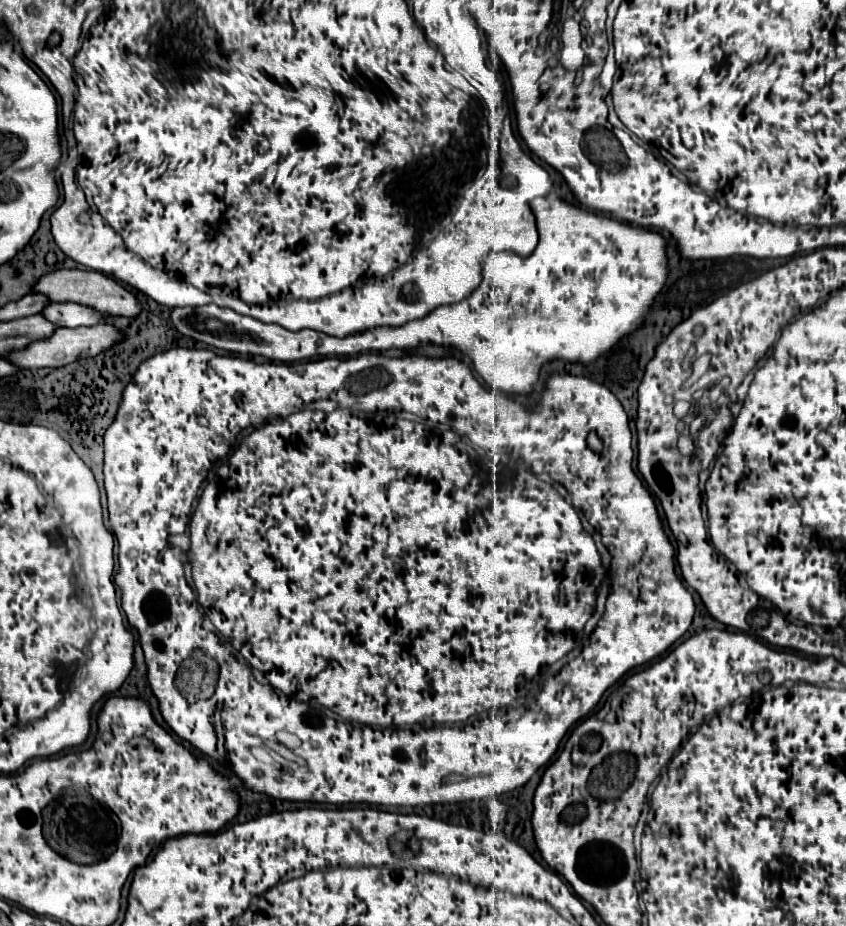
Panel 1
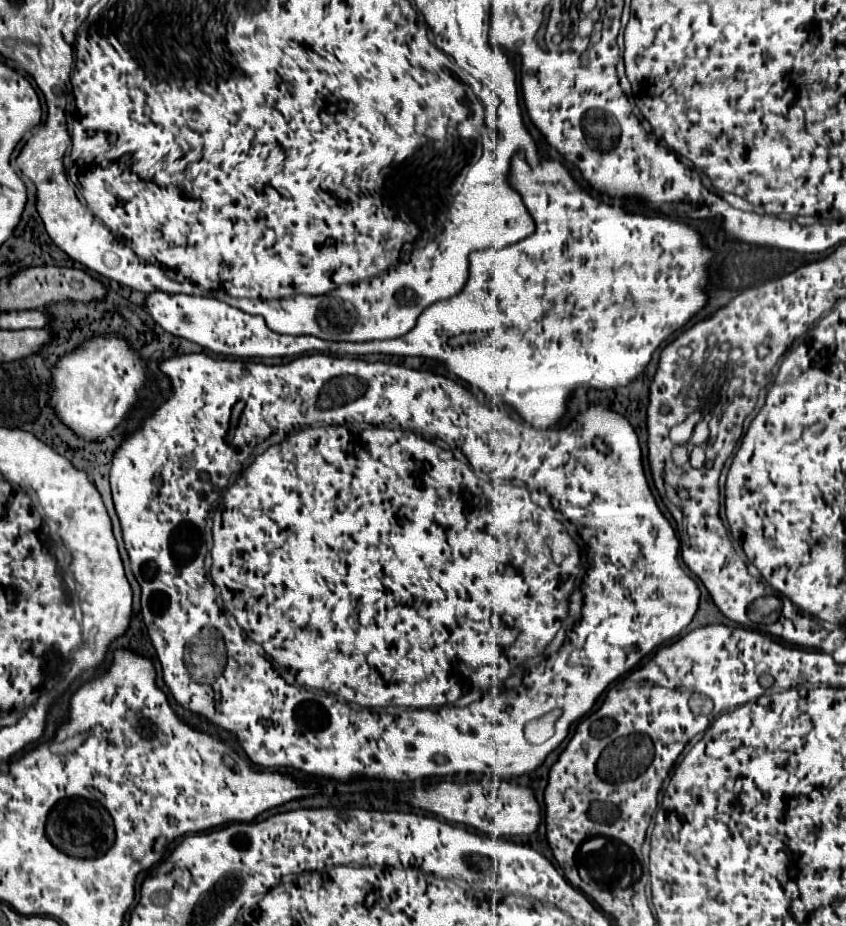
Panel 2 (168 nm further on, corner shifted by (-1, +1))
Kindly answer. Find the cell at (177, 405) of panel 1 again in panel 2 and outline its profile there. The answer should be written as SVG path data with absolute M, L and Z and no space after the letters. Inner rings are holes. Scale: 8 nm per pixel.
M187 353L187 355L173 355L173 357L169 357L169 359L163 359L163 361L159 363L159 371L169 379L169 383L171 383L171 395L169 395L165 401L161 401L159 407L151 409L151 411L143 417L143 425L141 425L141 427L137 427L135 431L129 431L129 433L125 435L123 443L121 443L121 445L115 449L115 453L113 453L113 465L111 465L111 475L109 475L111 491L113 491L113 503L115 503L115 511L117 511L117 515L119 515L121 529L123 529L125 549L127 549L129 559L131 559L133 575L135 575L135 579L137 579L139 585L141 585L141 613L143 613L143 623L147 625L147 635L149 635L149 639L151 639L151 643L153 643L153 647L155 647L157 659L159 659L159 663L161 663L161 669L163 669L163 681L165 681L167 689L171 691L173 699L177 701L177 705L183 707L185 711L197 715L197 717L203 717L209 725L215 725L215 727L223 729L225 733L229 733L231 737L235 737L237 745L239 745L239 747L245 751L245 755L247 755L255 765L259 765L259 767L269 767L269 769L289 767L289 769L303 771L305 775L309 775L309 777L313 777L313 779L321 779L321 777L325 777L325 779L335 779L335 781L339 781L339 783L349 783L349 781L355 781L355 779L373 779L373 781L379 781L379 779L381 779L381 781L387 781L387 783L415 783L415 781L421 781L421 779L427 779L427 777L447 777L447 775L471 775L471 777L519 777L519 775L531 773L531 771L535 771L535 769L545 761L545 757L547 757L551 751L555 751L555 749L561 745L561 741L563 741L563 739L567 737L567 733L569 733L569 725L571 725L573 721L581 719L583 715L587 715L587 713L591 711L591 707L595 705L597 697L607 689L609 683L613 683L613 681L619 679L621 675L625 675L625 673L629 673L633 667L637 667L639 661L641 661L645 655L653 653L657 647L661 647L661 645L665 645L667 641L675 639L675 637L677 637L677 635L691 623L691 619L693 619L697 612L697 605L699 605L699 589L697 589L697 583L695 583L695 581L681 569L681 565L679 565L679 561L677 561L677 555L679 555L679 541L677 541L677 537L675 537L675 531L673 531L671 523L669 523L669 521L665 519L665 515L659 511L659 507L657 507L657 503L655 503L655 497L653 497L653 493L651 493L651 489L649 489L649 483L647 483L647 479L645 479L645 471L643 471L643 463L641 463L641 447L639 447L639 439L637 439L637 435L635 435L631 423L629 423L623 415L617 415L615 411L609 411L609 409L605 409L605 407L591 405L591 407L581 409L581 411L577 413L575 421L571 421L567 427L535 429L535 427L531 427L531 425L527 425L527 423L515 423L513 417L509 417L505 411L501 411L501 409L497 409L497 407L493 407L493 405L489 405L489 403L481 403L481 401L479 401L467 387L463 387L461 383L457 383L457 381L451 379L451 377L445 377L445 375L439 375L439 373L431 373L431 371L417 371L417 369L409 369L409 367L403 367L403 365L391 365L391 363L381 363L381 361L377 361L377 363L369 363L369 361L363 361L363 359L335 357L335 355L325 355L325 353L301 355L293 359L293 361L289 361L289 363L280 365L251 363L251 361L243 361L243 359L215 359L209 357L209 355L205 355L205 353ZM275 431L283 431L283 433L287 433L285 439L283 439L281 443L275 443L275 445L271 445L269 449L265 449L261 455L257 455L257 457L255 457L255 459L241 471L241 467L245 465L245 461L247 461L251 449L253 449L259 441L263 441L265 437L269 437L269 435L275 433ZM431 437L433 437L433 439L445 439L451 447L459 447L459 449L463 451L463 455L469 459L471 465L465 463L465 461L461 461L461 459L457 459L457 457L453 455L453 451L435 445ZM471 467L489 473L493 479L521 479L529 489L547 491L547 493L551 495L551 503L553 503L553 507L555 507L555 509L561 509L561 513L563 513L567 519L571 519L571 523L577 527L577 533L587 541L587 553L589 553L589 557L591 557L591 567L589 567L589 571L585 573L585 578L582 578L582 583L579 587L582 594L585 595L585 607L583 607L583 617L581 617L581 621L575 625L573 633L569 633L569 641L564 643L555 654L550 656L549 659L543 659L537 667L528 668L526 672L524 672L523 685L515 689L505 687L505 681L507 681L505 675L513 677L513 671L515 671L517 667L523 667L529 659L537 659L537 657L541 657L541 655L545 653L547 645L555 639L557 631L561 629L561 623L569 617L569 597L571 597L571 593L577 589L577 579L583 575L581 553L579 553L579 547L577 547L575 539L567 533L565 525L555 517L555 511L553 511L553 509L541 509L537 503L533 503L533 501L529 499L529 489L515 489L515 493L503 493L503 495L495 495L495 499L491 499L491 497L487 497L487 495L483 493L483 487L479 485L479 477L473 473ZM237 471L241 471L239 477L229 485L229 477L235 475ZM215 499L219 499L219 505L217 505L215 511L213 511L213 547L211 547L211 533L209 533L209 525L207 525L207 511L211 509L211 505L213 505ZM209 549L211 549L211 569L209 569L211 581L213 581L213 585L219 587L219 591L221 591L221 599L223 599L223 607L225 607L225 611L227 611L231 617L235 617L237 625L239 625L243 631L241 631L237 625L229 625L229 619L225 619L223 611L217 607L217 595L215 595L215 591L213 591L211 581L207 579L207 575L203 575L203 559L205 559L205 555L209 553ZM261 651L263 651L273 663L277 663L277 665L281 665L283 669L287 669L289 673L293 673L293 675L295 675L295 681L297 681L299 685L295 685L295 683L287 683L285 679L281 679L281 677L273 671L271 663L263 657ZM473 689L479 689L479 691L487 689L487 691L484 693L482 699L475 701L475 703L471 703L469 707L453 706L459 697L467 695L467 693L473 691ZM333 695L343 697L345 701L355 703L355 705L359 705L359 707L363 707L363 709L359 709L359 707L349 707L349 705L345 705L345 703L339 703ZM389 707L399 707L401 711L399 711L397 715L389 715L389 713L379 715L377 711L369 711L369 709L389 709ZM557 707L559 707L563 713L561 713L561 717L559 717L557 723L555 723L555 735L553 735L547 743L543 743L543 745L531 745L531 743L527 743L525 737L523 737L523 727L525 727L525 723L531 721L531 719L539 719L539 717L547 715L549 711L553 711L553 709L557 709Z

